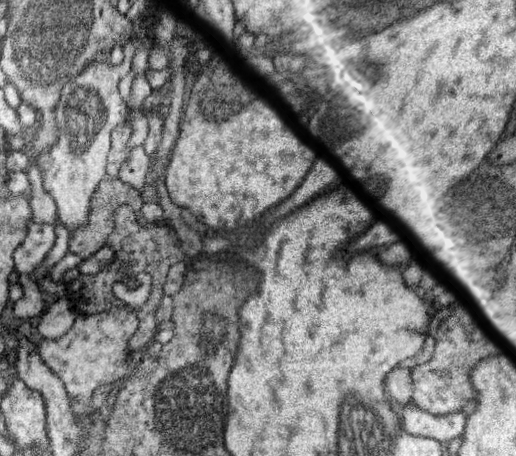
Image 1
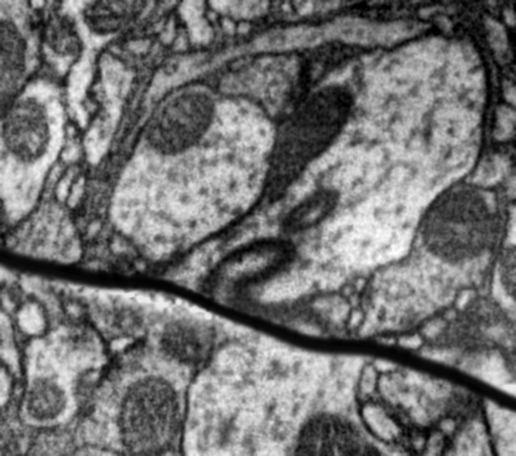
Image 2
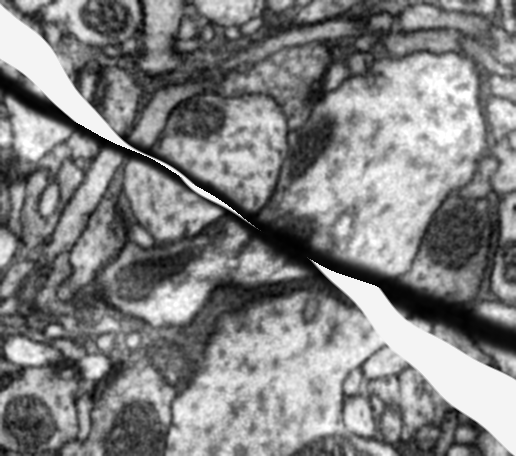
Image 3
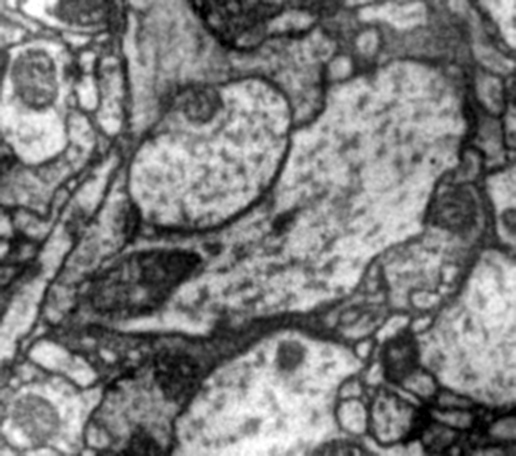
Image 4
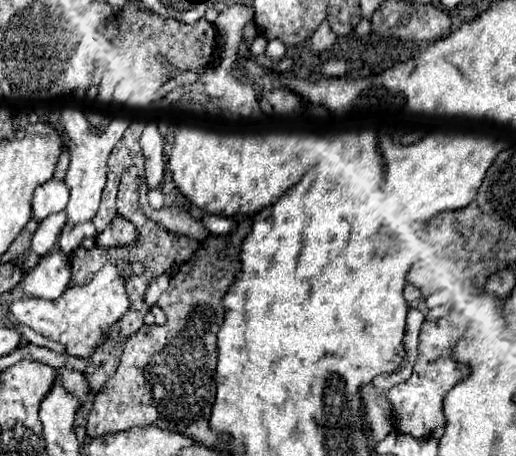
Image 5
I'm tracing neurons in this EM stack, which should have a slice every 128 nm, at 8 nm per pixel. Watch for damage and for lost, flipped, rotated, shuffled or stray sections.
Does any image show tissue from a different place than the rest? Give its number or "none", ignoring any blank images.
none

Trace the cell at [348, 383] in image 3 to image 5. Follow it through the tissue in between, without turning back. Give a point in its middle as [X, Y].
[380, 415]

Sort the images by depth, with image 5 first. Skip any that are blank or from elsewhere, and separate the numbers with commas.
5, 1, 2, 3, 4

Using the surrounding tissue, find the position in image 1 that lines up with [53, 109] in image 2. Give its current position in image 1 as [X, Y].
[112, 74]

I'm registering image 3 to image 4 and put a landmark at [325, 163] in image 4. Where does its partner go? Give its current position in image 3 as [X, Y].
[320, 181]

